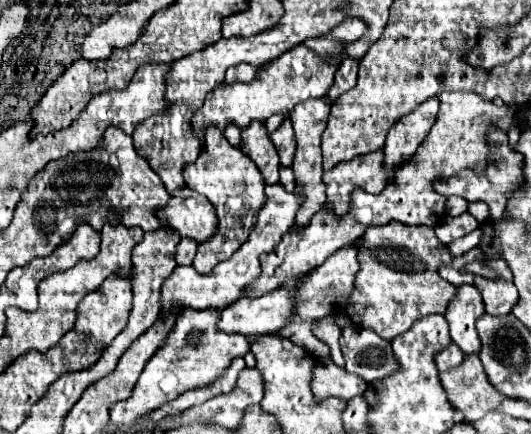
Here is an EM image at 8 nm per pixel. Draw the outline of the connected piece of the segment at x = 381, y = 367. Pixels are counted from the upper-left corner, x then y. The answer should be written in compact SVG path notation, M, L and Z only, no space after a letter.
M354 325L342 329L340 349L346 361L346 371L360 375L368 383L380 381L400 367L390 343L372 333L372 329L360 329Z

